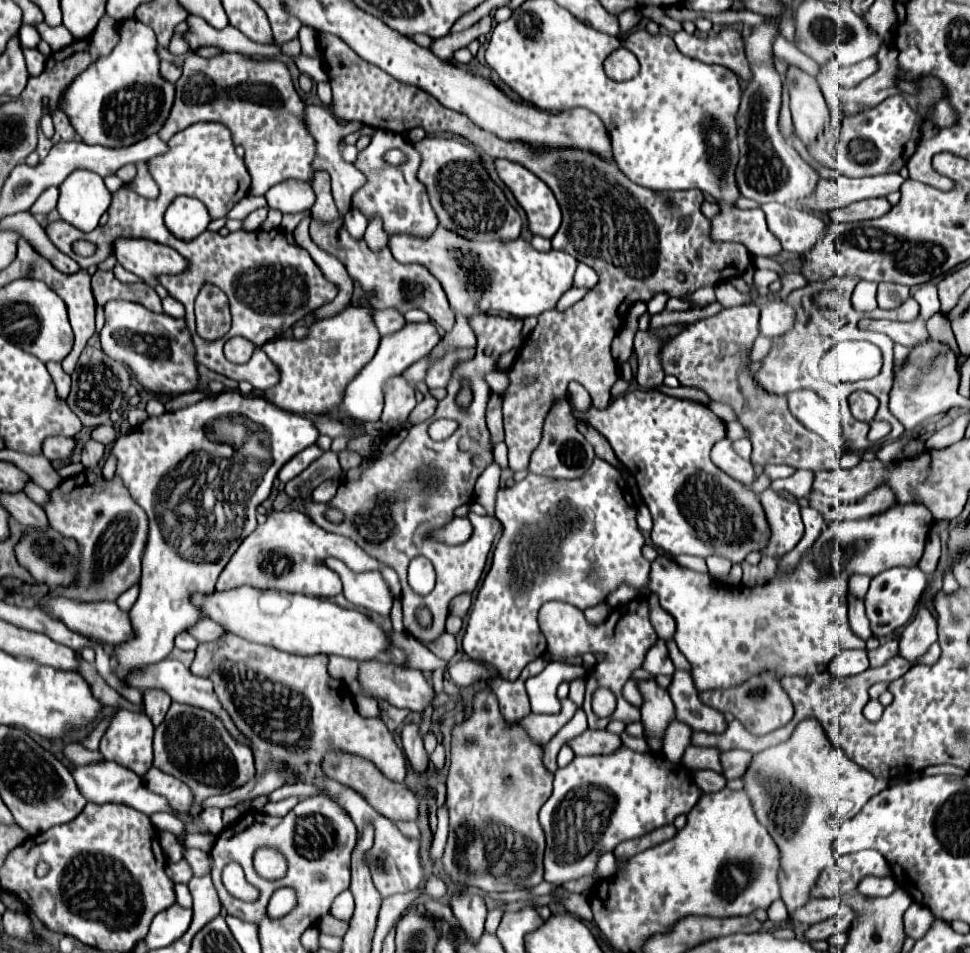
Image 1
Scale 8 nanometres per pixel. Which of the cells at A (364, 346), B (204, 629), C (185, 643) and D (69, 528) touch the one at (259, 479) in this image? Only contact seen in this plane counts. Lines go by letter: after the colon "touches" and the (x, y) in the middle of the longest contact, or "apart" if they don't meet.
A: touches (278, 406)
B: touches (194, 623)
C: touches (175, 638)
D: touches (147, 517)

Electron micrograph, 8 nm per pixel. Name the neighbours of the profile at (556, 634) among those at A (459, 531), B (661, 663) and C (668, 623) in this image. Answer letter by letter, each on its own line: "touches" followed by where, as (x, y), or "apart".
A: apart
B: touches (648, 651)
C: touches (649, 619)

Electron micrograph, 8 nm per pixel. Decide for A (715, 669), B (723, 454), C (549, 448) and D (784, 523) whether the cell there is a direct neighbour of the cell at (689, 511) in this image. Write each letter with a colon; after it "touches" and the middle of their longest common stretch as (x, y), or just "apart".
A: touches (670, 554)
B: touches (719, 467)
C: touches (572, 415)
D: touches (766, 520)

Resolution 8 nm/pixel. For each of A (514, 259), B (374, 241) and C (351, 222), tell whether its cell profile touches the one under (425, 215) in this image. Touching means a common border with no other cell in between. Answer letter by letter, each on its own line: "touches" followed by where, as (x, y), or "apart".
A: touches (413, 235)
B: touches (381, 226)
C: touches (361, 213)

